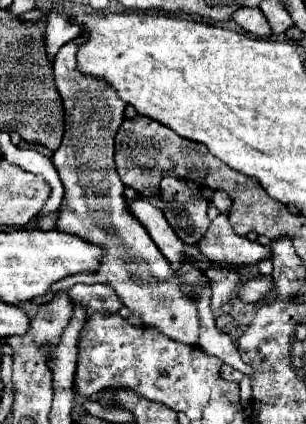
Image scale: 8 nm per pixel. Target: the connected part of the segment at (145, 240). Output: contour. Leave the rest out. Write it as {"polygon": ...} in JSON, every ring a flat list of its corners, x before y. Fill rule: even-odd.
{"polygon":[[78,35,54,57,56,87,66,113,64,139,52,155,52,163,58,169,66,191,56,229,80,235,90,243,100,243,102,247,108,247,108,255,104,255,104,271,100,271,100,275,78,275,76,279,64,279,64,283,56,283,56,291,64,291,76,283,108,285,116,291,124,307,140,317,146,327,154,327,174,341,196,345,200,319,196,301,188,297,184,289,212,287,212,281,190,263,180,263,176,269,160,253,146,229,130,215,124,203,124,183,120,181,114,165,114,137,124,121,126,101,122,101,116,95,116,89,104,79,84,75,78,69,76,51,84,41,84,35]]}

